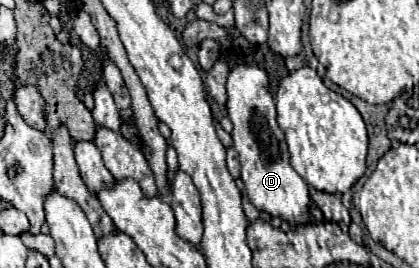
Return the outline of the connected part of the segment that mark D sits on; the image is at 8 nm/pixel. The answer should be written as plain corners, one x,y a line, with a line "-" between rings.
238,64
236,68
232,68
228,76
226,90
228,90
226,110
228,118
234,124
232,140
234,148
238,150
238,160
242,168
240,178
246,186
248,198
258,210
264,210
270,216
280,216
292,226
312,222
308,214
308,208
312,204
308,184
290,166
288,146
284,140
284,132
276,122
276,102
274,96
270,94
266,70
260,68
258,64

